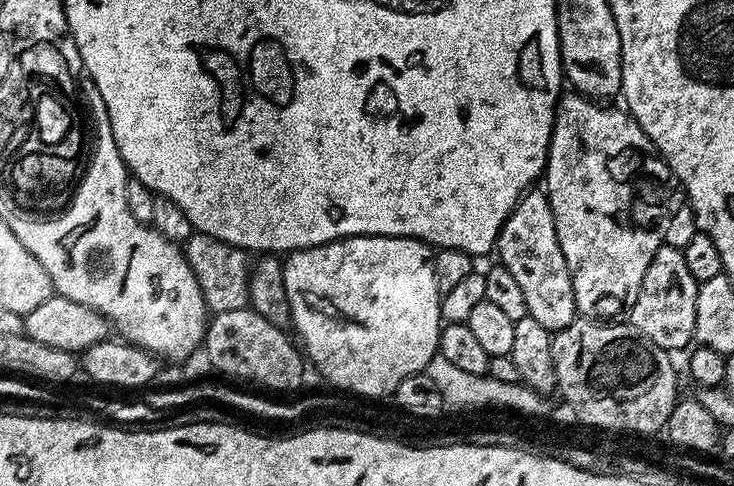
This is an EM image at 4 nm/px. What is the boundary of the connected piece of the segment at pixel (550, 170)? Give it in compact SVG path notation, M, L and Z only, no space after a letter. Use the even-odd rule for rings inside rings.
M572 90L561 95L560 102L556 106L556 121L552 127L552 141L548 147L548 167L546 169L546 191L550 210L554 214L554 230L558 230L558 246L562 246L562 254L566 258L566 266L570 270L570 278L574 286L574 302L576 311L581 317L591 318L597 322L612 322L617 319L619 312L627 313L638 302L638 290L642 290L642 278L646 278L646 269L650 267L650 261L654 259L654 254L659 250L662 243L662 234L668 225L668 218L673 208L681 207L682 189L676 176L664 163L655 146L646 138L642 126L634 117L629 116L623 107L607 108L607 103L597 102L595 99L581 96L579 92ZM636 211L645 212L648 221L639 224L636 221Z

